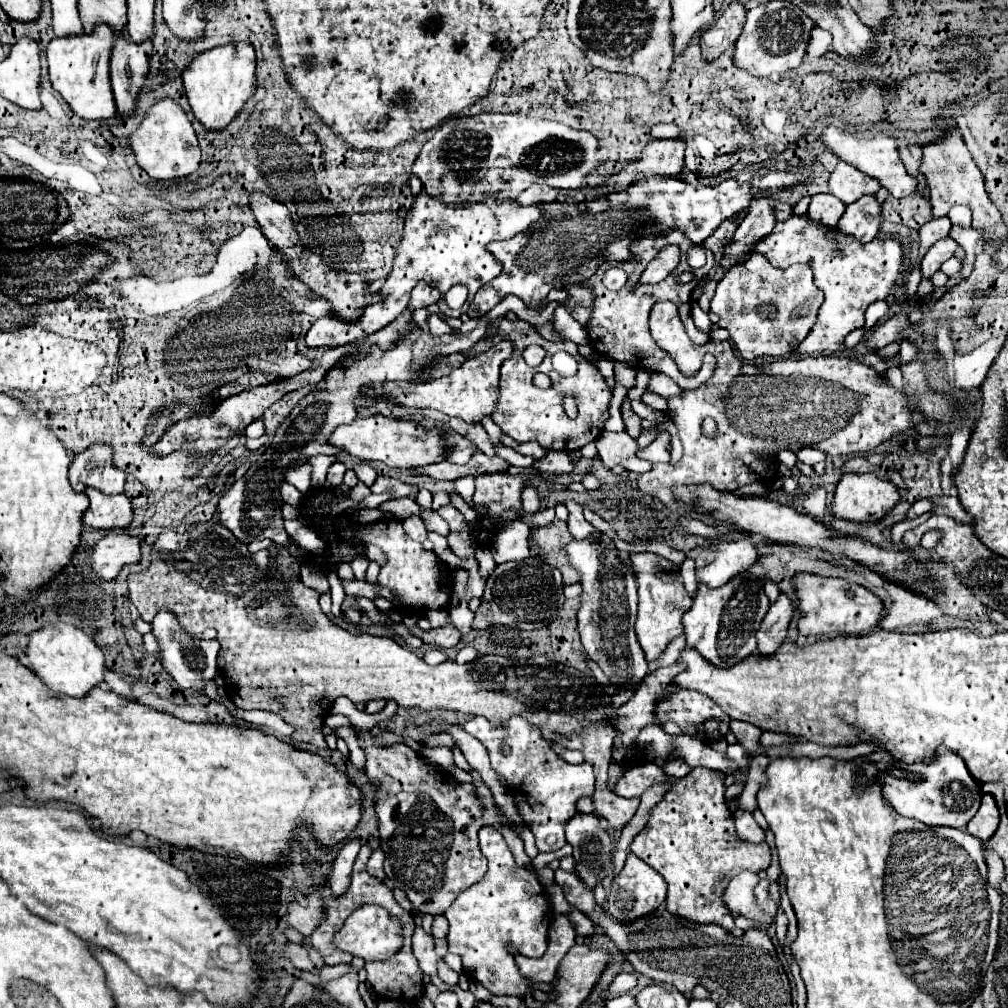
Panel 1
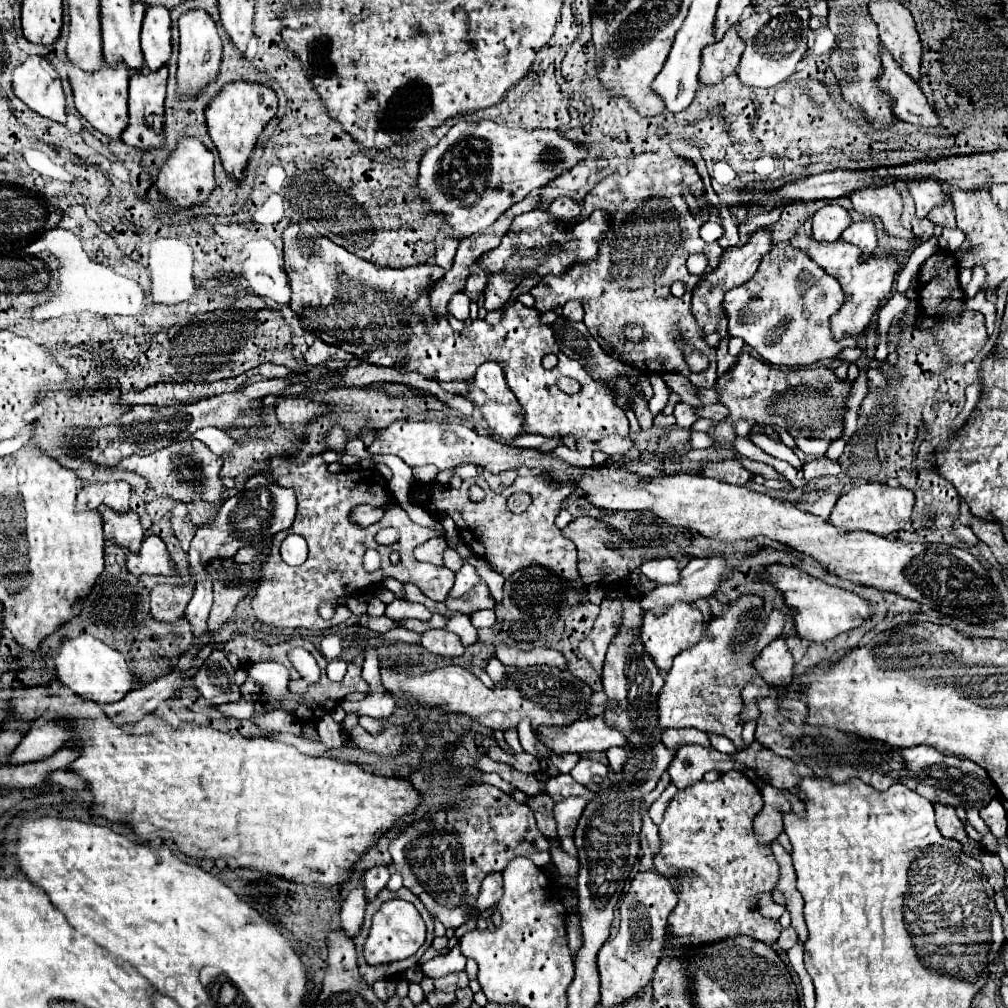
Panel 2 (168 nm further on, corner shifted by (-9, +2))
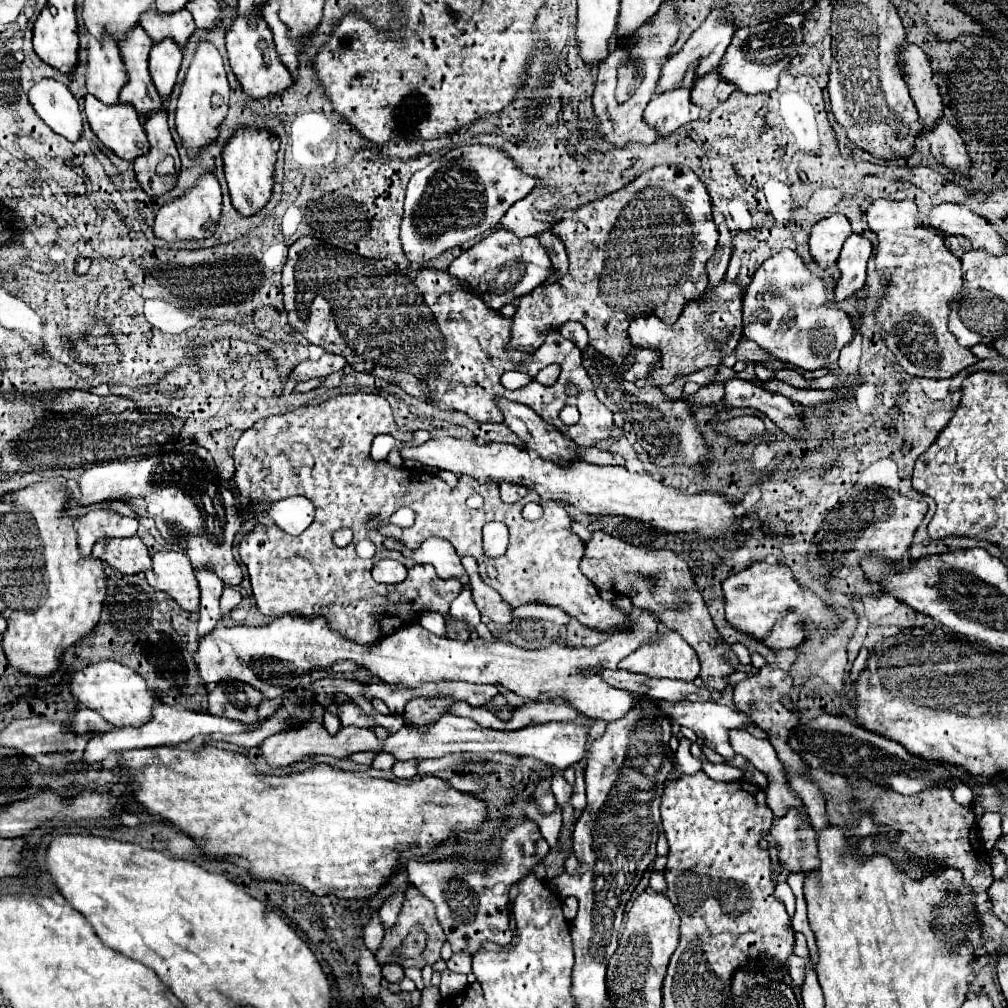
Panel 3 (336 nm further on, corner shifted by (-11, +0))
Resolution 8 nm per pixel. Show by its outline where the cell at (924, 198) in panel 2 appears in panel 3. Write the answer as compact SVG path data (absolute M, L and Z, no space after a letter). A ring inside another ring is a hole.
M941 203L929 211L929 225L953 235L965 235L971 239L973 247L987 249L991 255L1001 255L1005 251L1001 237L989 227L989 223L971 213L965 205L959 203Z

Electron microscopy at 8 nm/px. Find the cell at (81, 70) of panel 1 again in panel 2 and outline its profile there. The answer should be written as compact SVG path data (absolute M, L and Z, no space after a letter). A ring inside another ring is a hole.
M71 65L69 69L69 83L73 87L73 97L75 97L75 107L77 111L103 135L119 141L121 133L129 125L129 115L127 115L127 89L129 89L129 71L125 65L119 65L117 69L111 69L105 65L105 69L97 73L83 73L79 67Z

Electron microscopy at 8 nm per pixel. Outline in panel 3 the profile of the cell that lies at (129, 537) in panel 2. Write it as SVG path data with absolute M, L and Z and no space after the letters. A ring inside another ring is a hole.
M139 535L129 539L101 539L101 543L93 545L93 555L127 575L151 569L149 551Z

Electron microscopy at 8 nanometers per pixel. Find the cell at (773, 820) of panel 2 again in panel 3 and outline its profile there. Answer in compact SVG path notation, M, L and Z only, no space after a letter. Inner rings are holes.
M787 809L785 815L773 819L771 835L779 845L779 861L789 871L811 871L817 867L817 833L811 827L811 823L801 815L799 809Z

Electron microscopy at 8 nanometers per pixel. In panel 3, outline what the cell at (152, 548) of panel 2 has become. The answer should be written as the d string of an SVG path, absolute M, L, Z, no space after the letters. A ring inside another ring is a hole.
M157 551L151 559L155 571L153 587L169 593L185 611L197 611L199 585L189 557L181 551Z

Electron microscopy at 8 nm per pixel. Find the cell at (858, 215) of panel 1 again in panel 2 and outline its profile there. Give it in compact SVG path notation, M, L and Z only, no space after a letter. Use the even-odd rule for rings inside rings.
M865 219L865 221L857 221L857 223L851 223L843 235L841 235L843 241L847 243L853 243L861 249L861 261L865 261L867 257L873 255L875 247L877 247L877 235L875 235L875 225L873 221Z

